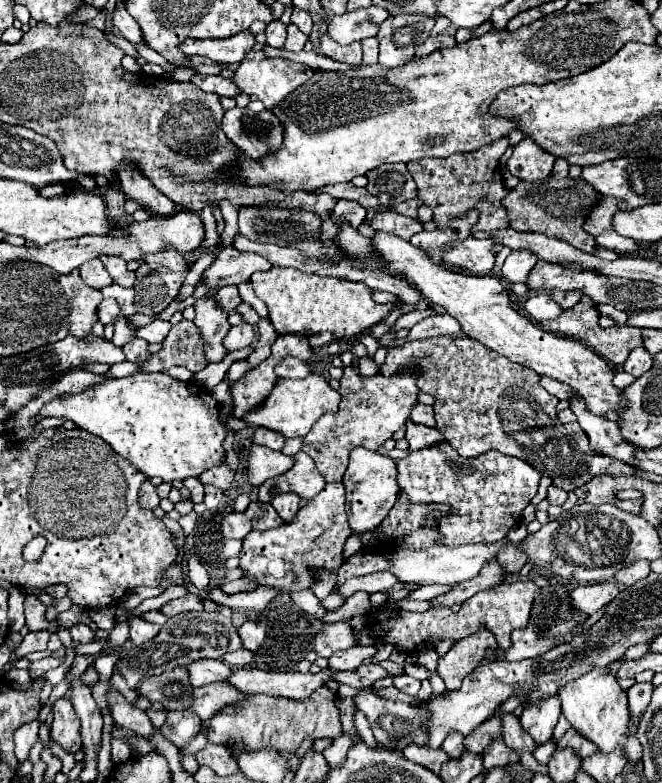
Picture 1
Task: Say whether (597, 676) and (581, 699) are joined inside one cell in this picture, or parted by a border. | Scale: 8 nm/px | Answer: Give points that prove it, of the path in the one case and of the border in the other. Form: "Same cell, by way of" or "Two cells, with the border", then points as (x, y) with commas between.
Same cell, by way of (594, 689)

